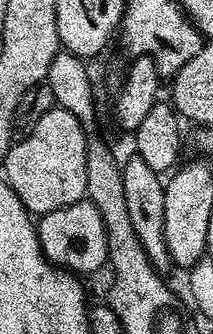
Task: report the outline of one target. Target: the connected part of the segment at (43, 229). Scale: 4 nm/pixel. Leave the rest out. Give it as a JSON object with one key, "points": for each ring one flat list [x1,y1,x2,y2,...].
{"points":[[85,198,70,206,62,206,62,210,50,210,39,217,38,231,40,248,51,264,63,268,73,274,96,272,109,263,108,235,102,222,102,214,98,206]]}

